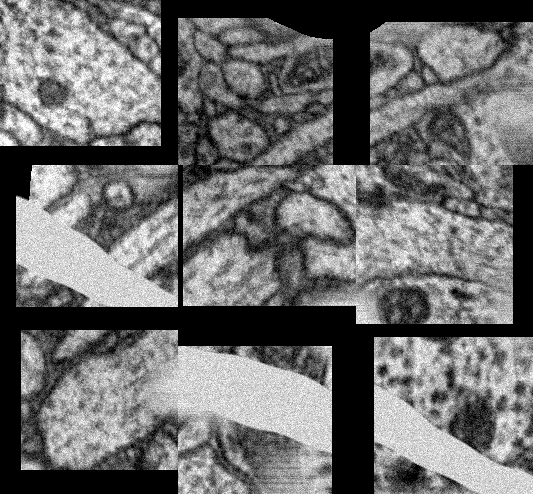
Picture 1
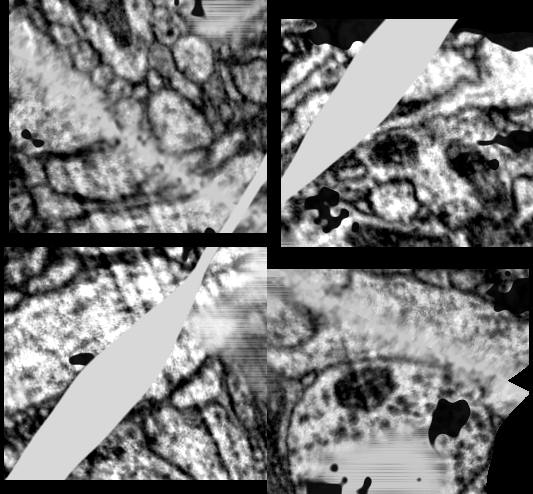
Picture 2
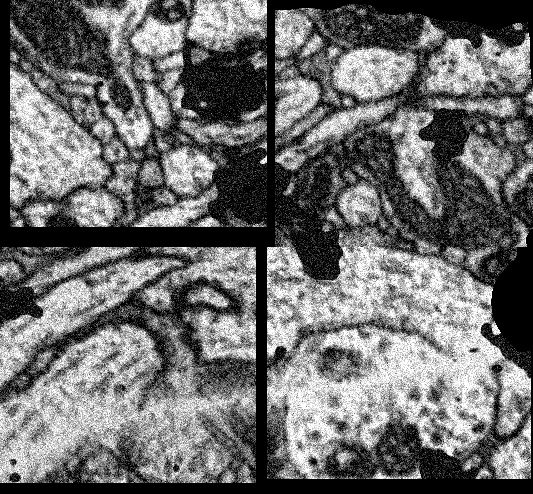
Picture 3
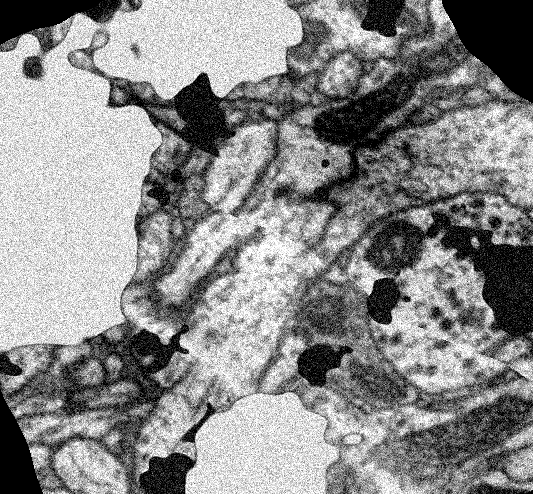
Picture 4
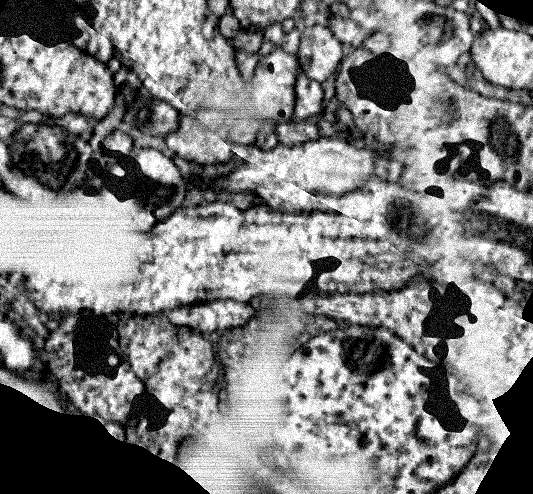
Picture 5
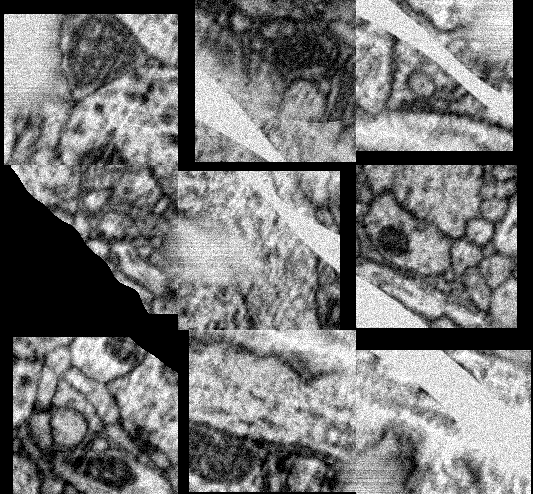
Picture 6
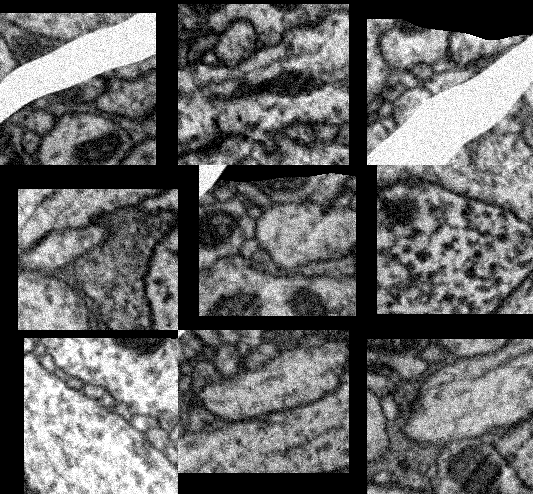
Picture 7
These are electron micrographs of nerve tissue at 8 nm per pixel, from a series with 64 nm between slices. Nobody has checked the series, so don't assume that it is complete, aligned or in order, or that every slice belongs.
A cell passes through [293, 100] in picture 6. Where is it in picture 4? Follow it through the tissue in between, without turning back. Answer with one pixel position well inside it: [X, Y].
[340, 78]

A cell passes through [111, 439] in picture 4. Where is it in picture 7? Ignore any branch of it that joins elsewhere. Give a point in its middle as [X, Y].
[391, 410]

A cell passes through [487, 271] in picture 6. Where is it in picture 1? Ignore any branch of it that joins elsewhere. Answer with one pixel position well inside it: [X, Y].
[207, 154]

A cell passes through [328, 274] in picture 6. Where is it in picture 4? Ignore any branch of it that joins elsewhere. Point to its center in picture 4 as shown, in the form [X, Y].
[476, 96]

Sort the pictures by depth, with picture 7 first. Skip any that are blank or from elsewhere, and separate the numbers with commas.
7, 5, 4, 2, 1, 3, 6

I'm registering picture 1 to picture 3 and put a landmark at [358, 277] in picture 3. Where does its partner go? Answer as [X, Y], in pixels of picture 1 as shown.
[420, 231]

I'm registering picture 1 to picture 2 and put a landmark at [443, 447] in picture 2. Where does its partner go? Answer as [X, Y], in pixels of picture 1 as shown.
[527, 383]

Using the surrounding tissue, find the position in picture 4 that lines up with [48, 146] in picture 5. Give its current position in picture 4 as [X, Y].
[70, 386]

